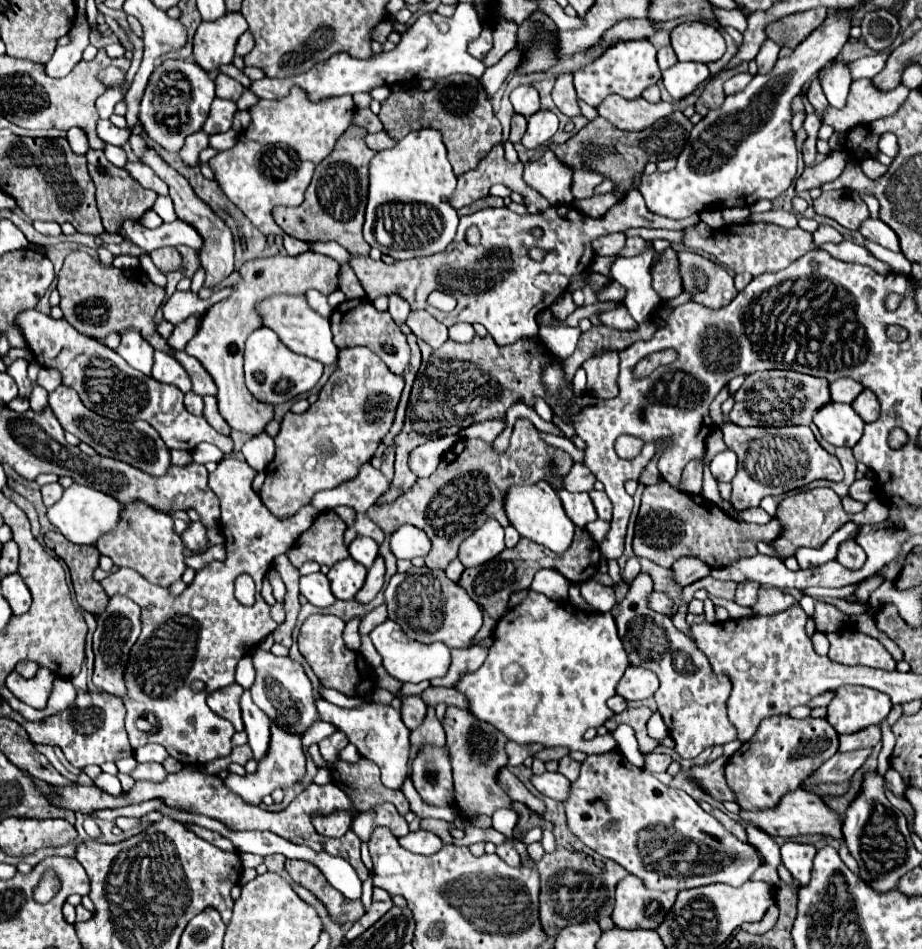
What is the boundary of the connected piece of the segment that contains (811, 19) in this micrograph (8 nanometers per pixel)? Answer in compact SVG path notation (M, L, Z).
M816 7L810 11L794 13L790 17L782 17L780 21L770 23L768 37L776 41L780 47L796 47L802 39L806 39L828 15L826 7Z

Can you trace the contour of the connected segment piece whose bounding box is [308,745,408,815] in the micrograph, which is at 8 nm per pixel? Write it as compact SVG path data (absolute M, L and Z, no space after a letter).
M310 745L310 757L316 767L326 767L332 773L334 785L346 791L356 811L372 809L374 805L390 801L400 815L408 813L408 801L400 789L388 789L380 781L380 769L366 759L360 759L358 763L326 763L322 755L318 753L318 745Z

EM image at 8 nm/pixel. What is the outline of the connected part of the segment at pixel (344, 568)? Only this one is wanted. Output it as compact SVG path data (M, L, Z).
M350 557L338 561L330 569L330 573L328 573L328 579L330 579L330 587L332 587L334 597L336 599L342 599L342 601L354 599L356 593L364 585L366 573L368 573L368 569L364 565L360 565L360 563L356 563L354 559L350 559Z

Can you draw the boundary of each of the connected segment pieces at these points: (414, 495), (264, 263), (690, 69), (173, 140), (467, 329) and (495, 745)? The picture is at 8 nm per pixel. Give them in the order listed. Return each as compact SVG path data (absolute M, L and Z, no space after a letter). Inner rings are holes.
M516 419L510 445L504 453L498 453L492 443L482 439L460 439L440 461L436 473L428 479L418 479L406 493L402 493L392 503L372 505L370 517L384 533L394 533L404 523L420 527L430 537L432 549L426 555L426 565L430 569L446 569L446 565L456 559L460 543L470 537L486 519L496 519L502 527L508 527L504 517L504 497L512 485L532 485L546 479L552 487L562 489L564 477L572 469L572 457L542 441L540 433L528 419ZM440 521L450 521L450 527Z
M306 251L298 257L268 257L268 259L256 259L244 263L238 273L240 281L232 285L232 295L218 301L214 307L208 309L208 313L202 317L200 331L192 337L192 341L186 345L186 353L196 357L206 371L214 377L218 387L218 407L222 417L228 421L228 425L236 431L258 435L264 431L264 427L274 417L272 405L262 405L258 399L250 397L246 385L244 385L244 371L242 371L242 351L246 337L260 327L258 315L254 313L254 305L270 295L280 293L306 293L308 289L318 289L324 295L330 295L338 289L338 271L340 263L314 253Z
M680 61L670 69L666 69L662 75L664 85L668 93L674 97L674 101L680 101L682 97L690 95L708 77L710 71L704 63L680 63Z
M168 59L150 75L140 105L140 125L144 127L146 135L160 147L170 153L178 153L184 147L186 137L202 129L214 99L214 81L202 67L192 61Z
M456 323L448 329L448 333L450 333L448 337L452 341L458 341L458 343L472 343L472 339L476 337L474 327L470 323Z
M448 707L442 719L442 727L446 731L446 745L450 749L450 761L454 769L454 799L452 805L462 819L472 819L474 815L488 815L496 809L512 809L512 799L498 785L500 769L508 767L506 755L506 735L500 733L486 721L476 719L472 713Z

